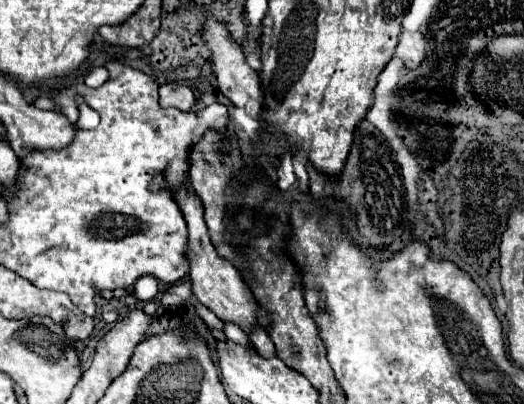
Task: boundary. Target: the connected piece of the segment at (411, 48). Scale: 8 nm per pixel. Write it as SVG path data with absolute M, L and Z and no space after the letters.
M402 31L394 55L396 55L398 59L402 59L402 63L404 63L408 69L418 67L418 63L426 57L426 41L424 41L422 33Z

